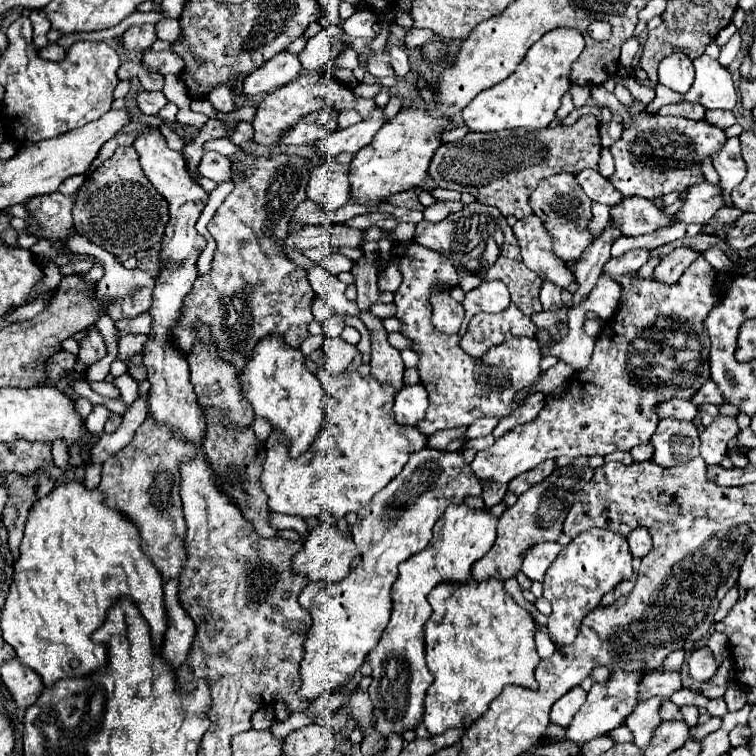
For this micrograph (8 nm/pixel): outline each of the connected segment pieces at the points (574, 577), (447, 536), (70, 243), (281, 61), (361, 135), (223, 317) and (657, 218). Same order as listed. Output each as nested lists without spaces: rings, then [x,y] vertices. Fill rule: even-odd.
[[[589,529],[563,547],[543,579],[543,597],[553,605],[553,613],[547,619],[547,629],[557,647],[571,645],[579,633],[583,617],[599,605],[605,593],[633,575],[631,559],[633,555],[627,539],[607,529]]]
[[[465,503],[451,505],[445,509],[443,517],[435,523],[433,539],[427,549],[411,555],[399,565],[399,577],[393,585],[393,613],[389,625],[385,627],[379,643],[369,653],[369,665],[373,667],[373,681],[369,685],[369,697],[373,701],[373,713],[377,717],[375,729],[389,737],[391,733],[401,735],[413,729],[423,717],[423,699],[433,677],[425,665],[425,641],[423,629],[431,617],[431,605],[427,595],[433,587],[443,581],[463,583],[471,577],[471,567],[481,559],[495,543],[497,517],[487,509],[473,511]]]
[[[75,229],[71,231],[69,237],[65,237],[65,245],[71,253],[87,253],[99,261],[103,261],[103,269],[105,269],[105,277],[101,281],[95,283],[95,289],[103,289],[101,297],[107,297],[111,299],[113,303],[107,307],[107,315],[113,319],[113,321],[119,321],[119,319],[131,319],[131,317],[137,317],[141,313],[145,313],[149,307],[151,307],[151,301],[153,301],[153,289],[155,289],[155,281],[149,273],[141,271],[141,269],[125,269],[121,263],[117,263],[115,255],[111,255],[109,251],[105,251],[103,247],[97,247],[93,245],[91,241],[87,241],[87,237],[83,237],[81,233],[77,233]]]
[[[281,51],[271,61],[267,61],[263,67],[255,69],[251,75],[243,81],[243,97],[263,95],[271,93],[281,85],[287,85],[289,81],[297,79],[301,71],[301,63],[297,55],[291,55],[287,51]]]
[[[377,107],[375,111],[371,111],[371,115],[367,119],[363,119],[361,123],[357,125],[351,125],[347,129],[341,129],[341,131],[335,131],[331,133],[327,139],[315,143],[315,147],[327,155],[327,157],[335,157],[343,151],[347,153],[357,153],[361,147],[369,145],[373,135],[383,127],[385,123],[385,115],[383,115],[383,109]]]
[[[239,149],[231,155],[233,191],[225,197],[207,229],[217,241],[211,271],[199,275],[191,293],[185,299],[185,309],[179,327],[173,331],[173,341],[185,353],[191,353],[195,341],[195,321],[211,325],[223,357],[241,371],[253,353],[253,347],[265,335],[281,335],[287,345],[299,347],[307,339],[309,323],[313,321],[311,305],[315,291],[307,281],[303,267],[279,253],[279,241],[289,233],[293,209],[307,199],[305,187],[309,181],[307,159],[297,155],[257,157]],[[235,169],[247,173],[247,181],[235,181]]]
[[[625,197],[619,205],[611,207],[611,223],[621,227],[625,237],[637,237],[667,227],[669,219],[651,199]]]

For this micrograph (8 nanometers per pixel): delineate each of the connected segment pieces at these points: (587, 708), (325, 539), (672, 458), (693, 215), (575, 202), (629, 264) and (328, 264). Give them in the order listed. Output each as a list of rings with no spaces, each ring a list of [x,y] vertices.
[[[615,671],[611,675],[611,679],[607,683],[595,683],[587,695],[587,701],[585,705],[579,709],[579,713],[573,717],[573,721],[569,723],[567,727],[567,733],[565,733],[565,739],[569,743],[575,743],[575,745],[585,745],[587,741],[595,739],[595,737],[601,737],[605,733],[609,733],[611,729],[619,727],[625,717],[635,709],[637,705],[637,689],[639,689],[639,679],[645,671],[633,671],[633,673],[625,673],[625,671]]]
[[[321,521],[317,527],[309,531],[309,537],[303,543],[303,549],[293,559],[293,571],[303,573],[309,577],[309,581],[341,581],[349,573],[349,565],[353,557],[359,555],[359,549],[355,547],[351,535],[345,535],[337,529],[337,525]]]
[[[661,419],[651,443],[655,447],[653,461],[663,467],[687,463],[699,455],[699,431],[691,421]]]
[[[703,181],[703,185],[693,185],[687,191],[685,203],[683,203],[677,219],[683,223],[707,225],[709,219],[723,205],[725,205],[725,199],[723,199],[721,185],[713,185],[709,181]]]
[[[559,173],[539,183],[539,187],[531,193],[531,209],[543,221],[547,233],[551,233],[551,241],[555,245],[555,253],[563,257],[565,263],[577,261],[583,249],[593,241],[587,225],[593,219],[591,213],[591,199],[583,193],[581,185],[577,183],[575,175]]]
[[[633,249],[617,259],[609,259],[607,265],[603,267],[603,273],[607,273],[611,279],[615,279],[619,275],[637,271],[643,263],[647,263],[647,259],[649,259],[649,249]]]
[[[331,253],[329,257],[323,259],[321,265],[323,265],[331,275],[339,275],[339,273],[343,273],[343,271],[351,271],[353,261],[347,259],[347,257],[343,257],[343,255],[339,255],[339,253]]]

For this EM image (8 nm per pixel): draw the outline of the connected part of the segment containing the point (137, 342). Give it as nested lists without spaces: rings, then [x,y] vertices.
[[[125,335],[119,339],[119,359],[127,363],[133,355],[143,353],[143,343],[147,341],[147,335]]]

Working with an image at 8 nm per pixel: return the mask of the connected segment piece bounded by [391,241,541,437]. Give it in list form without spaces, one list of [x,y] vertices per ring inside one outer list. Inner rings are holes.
[[[391,241],[391,243],[393,243],[391,257],[393,261],[397,261],[397,267],[403,275],[401,287],[399,291],[395,291],[395,305],[397,305],[395,319],[403,323],[399,333],[411,343],[409,349],[419,355],[417,371],[419,371],[421,383],[429,393],[427,415],[415,427],[425,437],[431,437],[435,431],[441,431],[441,429],[467,427],[479,417],[499,417],[499,419],[507,417],[511,413],[515,393],[519,389],[533,385],[541,373],[539,343],[529,337],[519,337],[513,341],[505,341],[497,347],[491,347],[481,359],[473,359],[459,347],[459,341],[465,335],[467,323],[475,313],[503,311],[511,303],[507,287],[501,281],[485,281],[481,287],[467,293],[463,299],[465,319],[463,319],[461,331],[455,335],[445,335],[437,331],[431,323],[429,293],[433,285],[455,287],[459,283],[457,269],[449,263],[447,257],[427,247],[421,247],[415,241]]]

